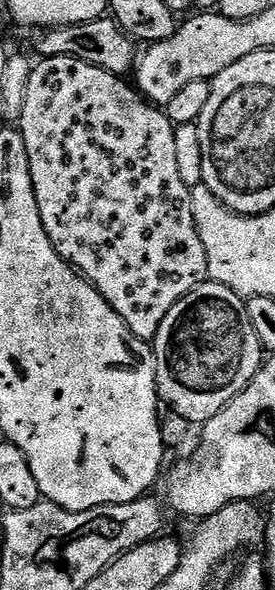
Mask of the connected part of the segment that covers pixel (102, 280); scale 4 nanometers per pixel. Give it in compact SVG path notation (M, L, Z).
M47 57L38 60L31 71L27 85L26 98L19 120L19 128L23 135L23 143L27 143L27 159L31 167L31 183L35 187L35 203L39 207L39 215L43 219L43 227L47 231L47 239L55 247L55 251L69 265L72 265L86 281L107 299L107 303L127 323L127 327L139 339L152 342L156 337L167 311L183 299L183 295L191 292L195 286L207 280L207 255L203 251L203 239L199 239L199 231L195 227L195 215L191 211L191 186L183 183L179 175L179 162L175 156L175 126L172 119L165 114L164 108L153 104L140 92L129 93L129 85L118 74L107 71L103 67L95 67L91 63L83 63L83 59L74 57Z

